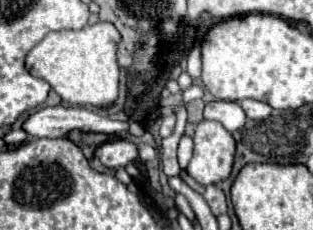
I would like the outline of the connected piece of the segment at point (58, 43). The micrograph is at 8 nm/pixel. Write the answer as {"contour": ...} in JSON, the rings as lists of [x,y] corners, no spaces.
{"contour":[[[111,23],[87,25],[79,31],[55,31],[49,33],[39,45],[27,55],[27,69],[31,75],[45,79],[59,97],[69,105],[87,107],[107,107],[115,103],[119,95],[119,63],[117,45],[121,43],[121,33]]]}

